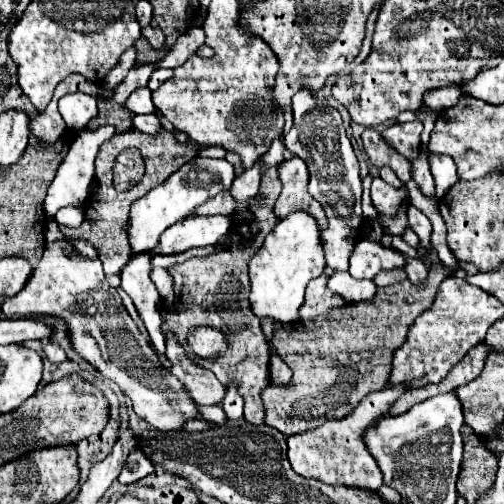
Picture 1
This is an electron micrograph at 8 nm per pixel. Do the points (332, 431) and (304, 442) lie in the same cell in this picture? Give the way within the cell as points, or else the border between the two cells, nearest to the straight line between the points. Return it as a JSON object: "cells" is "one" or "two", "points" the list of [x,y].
{"cells":"one","points":[[318,433]]}

